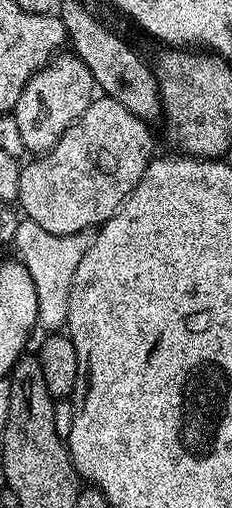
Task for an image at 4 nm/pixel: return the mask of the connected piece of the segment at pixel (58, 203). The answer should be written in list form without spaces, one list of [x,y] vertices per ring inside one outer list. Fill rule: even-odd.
[[[108,97],[94,98],[92,105],[63,133],[63,137],[53,148],[44,152],[34,163],[25,163],[21,169],[17,203],[22,207],[24,218],[43,225],[47,233],[70,235],[90,229],[100,228],[125,204],[130,193],[139,185],[154,158],[153,135],[149,132],[150,124],[135,117],[119,101]]]

